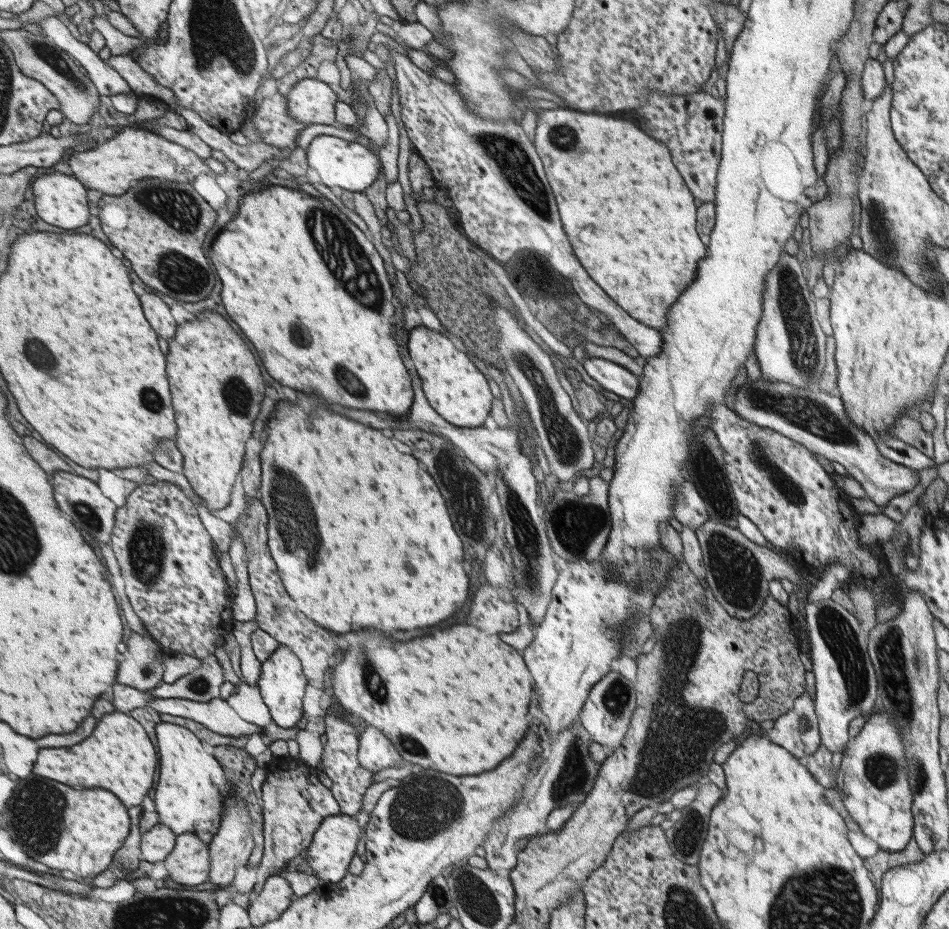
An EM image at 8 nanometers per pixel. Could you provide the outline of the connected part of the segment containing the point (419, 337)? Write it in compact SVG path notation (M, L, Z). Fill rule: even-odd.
M417 326L409 331L407 339L409 357L421 380L421 390L431 408L449 424L461 428L481 426L491 404L491 394L483 374L469 362L465 352L457 350L441 332Z

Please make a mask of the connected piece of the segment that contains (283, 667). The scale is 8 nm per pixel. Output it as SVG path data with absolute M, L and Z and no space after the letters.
M279 646L261 666L263 672L257 686L265 704L269 706L273 714L273 720L283 728L293 728L305 715L303 698L305 698L305 688L309 685L301 658L291 648Z

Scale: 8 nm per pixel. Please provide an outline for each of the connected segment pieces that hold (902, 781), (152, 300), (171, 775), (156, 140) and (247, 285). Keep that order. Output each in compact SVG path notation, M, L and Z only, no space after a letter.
M872 711L859 733L845 743L835 784L845 810L861 833L875 841L881 850L906 848L913 824L911 790L907 784L901 734L885 712Z
M143 294L143 308L147 314L147 320L151 322L151 326L155 326L155 332L159 332L161 338L172 339L177 334L179 324L175 322L169 304L165 304L163 298L155 296L155 294Z
M162 722L157 725L156 734L161 775L154 802L160 823L177 835L197 834L203 842L210 844L222 827L227 798L237 788L233 787L235 784L230 780L222 763L195 732L184 726Z
M125 127L113 138L85 152L74 153L69 158L73 175L83 180L87 188L93 188L104 195L115 196L125 194L132 186L133 180L143 178L159 178L171 182L191 183L199 174L214 175L212 167L206 159L200 158L171 140L151 131Z
M274 184L261 192L253 192L253 194L245 196L241 210L239 210L239 218L235 218L233 222L227 224L227 232L219 234L219 238L213 246L213 252L211 252L211 260L217 266L219 276L223 280L223 304L227 308L229 316L233 320L237 320L235 324L243 330L243 334L255 346L257 354L263 358L263 366L277 382L291 386L305 394L317 394L321 400L327 400L333 404L343 404L343 406L357 408L357 410L383 412L393 418L407 418L413 392L411 392L411 382L409 382L407 370L401 364L395 340L391 336L391 332L393 332L393 324L389 322L391 290L389 290L389 282L387 282L387 276L383 270L383 262L381 262L379 254L375 252L375 248L371 246L371 242L351 224L351 220L337 206L333 206L333 202L324 198L314 198L299 189Z

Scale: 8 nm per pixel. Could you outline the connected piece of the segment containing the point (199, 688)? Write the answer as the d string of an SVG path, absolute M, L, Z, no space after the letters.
M215 653L200 658L201 665L172 684L162 683L149 693L154 698L184 698L195 702L209 702L221 696L221 688L225 684L223 665L217 660Z

